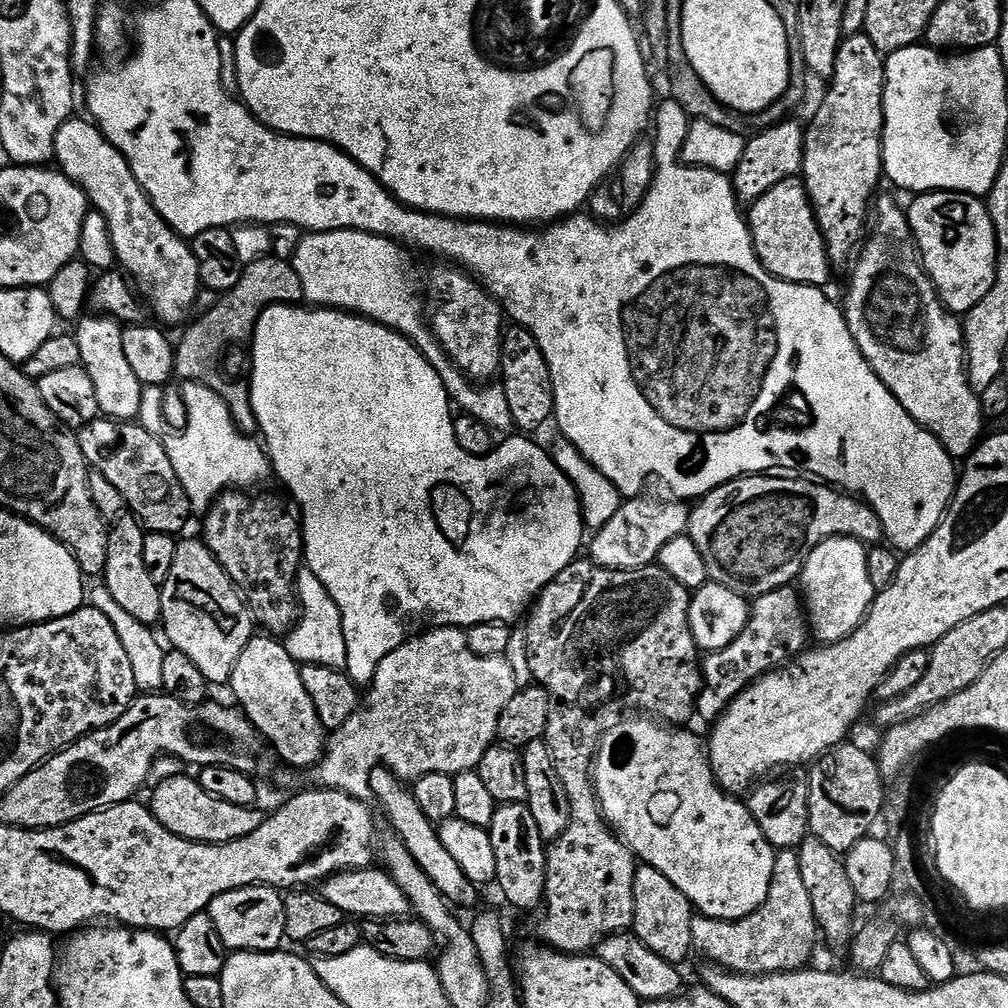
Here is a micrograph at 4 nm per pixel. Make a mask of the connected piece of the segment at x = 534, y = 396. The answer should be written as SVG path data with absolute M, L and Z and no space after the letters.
M512 326L505 331L500 351L499 379L510 406L512 423L517 429L532 434L535 428L542 427L547 420L549 423L555 417L554 382L550 378L550 366L546 366L546 354L542 354L542 346L538 346L538 338L534 338L530 330Z

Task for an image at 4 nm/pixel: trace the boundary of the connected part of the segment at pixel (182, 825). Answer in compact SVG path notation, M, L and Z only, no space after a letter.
M185 774L172 777L151 789L150 807L152 813L176 836L184 840L197 840L199 844L225 844L231 840L242 838L254 830L258 830L262 816L256 813L255 807L234 806L230 802L222 802L206 790L202 790L199 779Z

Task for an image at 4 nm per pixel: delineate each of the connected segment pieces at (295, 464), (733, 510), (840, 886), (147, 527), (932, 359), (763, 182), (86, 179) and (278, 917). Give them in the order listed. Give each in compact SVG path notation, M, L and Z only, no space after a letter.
M275 304L266 309L252 340L252 409L262 443L272 461L275 479L280 479L292 491L291 499L298 505L307 571L313 572L318 582L326 586L330 598L334 598L342 614L346 671L358 686L371 685L382 658L425 631L426 625L429 629L465 630L482 622L511 625L512 620L520 615L521 619L531 609L542 589L554 582L554 578L558 578L558 574L562 574L562 570L566 570L566 566L573 564L581 555L580 543L584 540L586 529L584 515L580 512L580 499L570 478L566 478L556 465L551 451L535 444L527 435L516 434L520 436L509 435L505 444L504 441L497 443L496 449L488 456L466 454L466 450L458 446L458 438L454 438L454 405L438 370L434 370L415 344L395 328L375 324L373 320L351 312L313 310L308 306L290 304Z
M742 476L715 488L691 509L686 535L698 546L711 583L755 598L789 587L804 569L814 546L830 538L849 536L865 546L884 540L878 514L863 499L812 478L787 480L784 476Z
M809 834L800 843L798 849L798 866L802 870L802 878L806 890L810 894L810 902L814 902L814 918L816 927L836 948L847 949L852 943L854 929L857 927L856 908L858 901L854 890L850 887L850 877L846 874L846 866L841 853L830 850L826 842Z
M101 418L79 429L82 454L92 472L102 474L122 494L127 511L135 516L145 533L176 536L194 516L192 503L170 466L170 458L158 438L150 435L138 422Z
M882 196L874 204L874 227L851 265L852 281L848 284L848 297L842 300L842 311L858 350L864 355L874 374L878 374L880 381L892 391L896 401L927 432L934 434L934 438L938 438L940 445L950 455L954 458L967 458L985 435L986 417L980 408L979 395L968 385L964 325L959 315L944 307L932 285L932 279L918 259L916 240L912 237L907 211L902 204L900 208L894 197Z
M785 118L770 127L773 128L758 133L753 140L749 139L745 143L742 162L738 162L730 174L732 188L741 205L751 206L770 190L770 186L778 186L778 182L786 182L801 175L804 166L805 125L795 124L792 118Z
M69 118L58 130L54 138L54 164L65 176L72 179L78 187L88 195L89 205L106 218L110 226L110 238L114 242L114 254L117 265L132 281L137 293L142 297L151 315L161 325L189 323L193 315L196 299L201 290L200 275L198 274L198 258L194 258L191 243L185 237L171 228L158 214L158 210L150 202L150 198L142 190L138 178L134 178L134 170L126 162L126 158L115 148L91 119L76 120Z
M259 884L218 894L206 914L214 922L214 930L218 930L218 938L222 938L225 949L232 952L275 952L283 945L280 943L285 943L284 896L275 888Z

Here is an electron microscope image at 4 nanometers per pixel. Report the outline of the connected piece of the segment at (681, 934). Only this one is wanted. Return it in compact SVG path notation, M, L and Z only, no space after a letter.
M647 866L636 869L634 878L634 918L632 928L635 936L642 943L654 950L658 958L666 958L666 962L680 966L688 955L693 955L692 935L690 934L690 922L694 915L692 903L666 878L666 874L658 874L658 870Z

